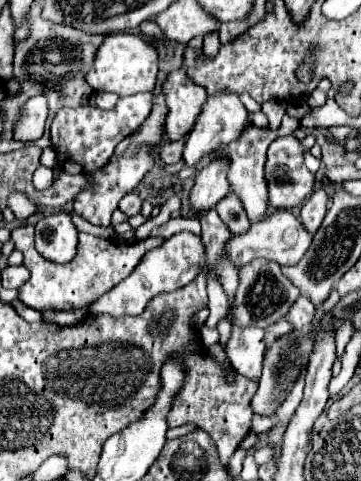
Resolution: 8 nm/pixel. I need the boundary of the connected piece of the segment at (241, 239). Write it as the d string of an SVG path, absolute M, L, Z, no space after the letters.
M279 209L273 215L267 215L263 221L253 223L245 235L233 237L231 243L227 243L227 253L231 255L231 259L235 259L235 263L239 263L239 267L257 257L277 261L279 265L291 265L303 257L303 251L307 251L309 245L311 235L303 229L301 221L291 211Z

